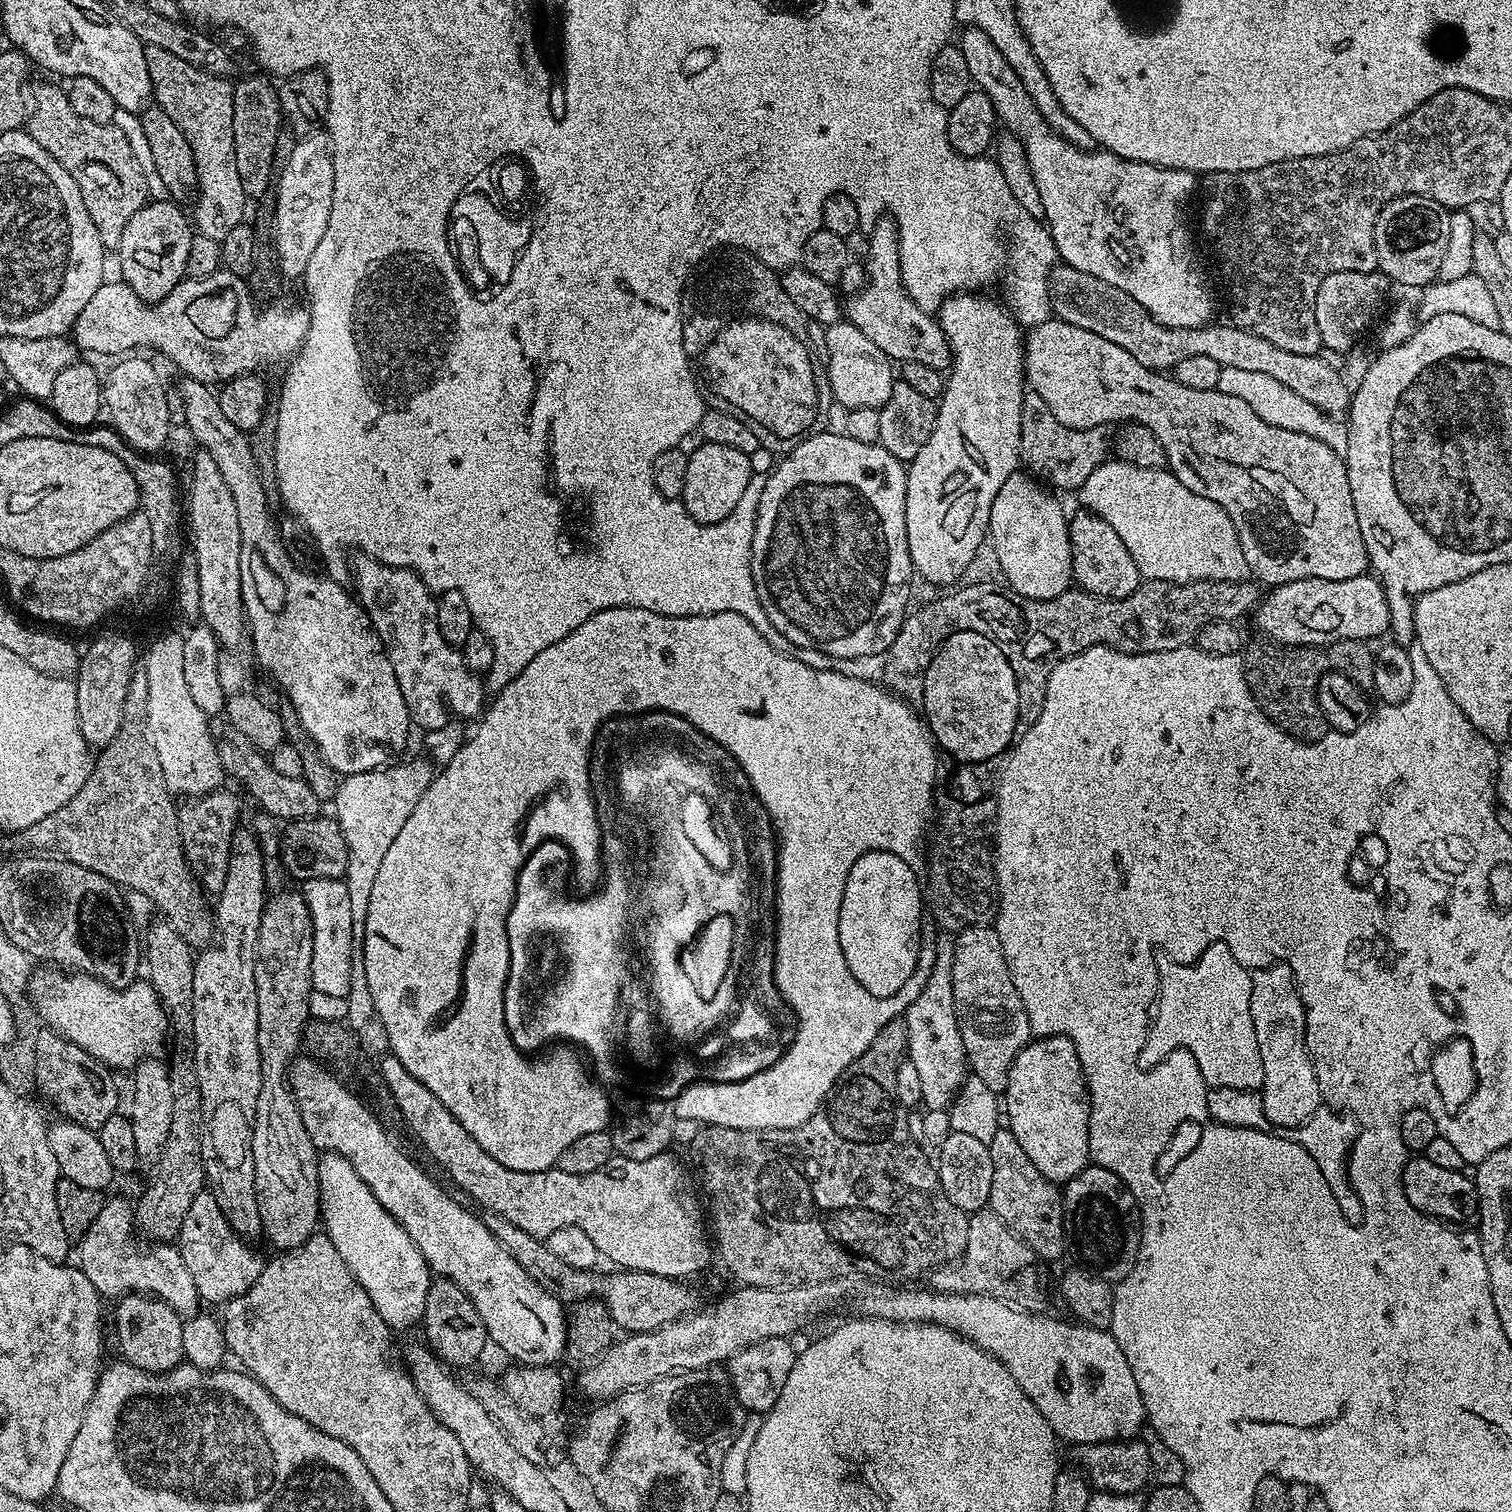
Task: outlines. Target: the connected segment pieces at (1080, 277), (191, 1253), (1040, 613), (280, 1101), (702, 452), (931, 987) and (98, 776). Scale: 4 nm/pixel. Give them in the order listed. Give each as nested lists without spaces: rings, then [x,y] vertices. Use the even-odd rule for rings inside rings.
[[[1063,262],[1053,268],[1048,285],[1055,319],[1065,320],[1070,326],[1082,326],[1082,330],[1090,330],[1114,342],[1114,346],[1122,346],[1134,354],[1142,366],[1153,370],[1172,370],[1178,362],[1182,362],[1182,358],[1206,354],[1206,358],[1214,358],[1214,362],[1223,367],[1258,370],[1262,374],[1270,374],[1270,378],[1278,378],[1282,386],[1290,386],[1294,394],[1306,398],[1306,402],[1318,406],[1325,414],[1344,414],[1350,407],[1350,388],[1344,385],[1335,366],[1323,360],[1323,355],[1290,354],[1290,350],[1282,350],[1274,346],[1274,342],[1266,342],[1266,338],[1246,328],[1238,328],[1232,322],[1209,322],[1202,328],[1168,328],[1159,324],[1145,308],[1138,306],[1126,290],[1118,290],[1118,286],[1110,286],[1110,282],[1102,282],[1102,278],[1094,278],[1094,274],[1086,274]]]
[[[207,1190],[190,1202],[190,1210],[182,1222],[178,1247],[182,1262],[186,1262],[186,1270],[190,1270],[190,1278],[194,1278],[194,1286],[205,1305],[223,1306],[238,1298],[238,1294],[246,1294],[246,1290],[258,1282],[258,1274],[262,1274],[266,1263],[265,1257],[260,1257],[252,1249],[253,1245],[238,1235],[230,1222],[226,1222],[218,1202]]]
[[[1251,579],[1242,580],[1191,580],[1188,584],[1175,584],[1165,580],[1144,580],[1134,590],[1134,594],[1120,599],[1102,599],[1100,596],[1091,595],[1081,588],[1069,588],[1064,593],[1052,600],[1030,599],[1014,591],[1013,589],[996,584],[963,585],[954,590],[954,600],[941,595],[936,600],[936,608],[962,608],[966,610],[966,600],[972,600],[972,618],[962,614],[958,616],[958,622],[974,622],[978,628],[990,628],[996,639],[996,644],[1006,644],[1000,649],[1013,665],[1017,681],[1023,689],[1043,691],[1044,685],[1052,673],[1053,666],[1067,657],[1080,653],[1084,649],[1090,649],[1094,645],[1106,645],[1108,648],[1118,649],[1119,652],[1165,652],[1166,650],[1178,650],[1187,648],[1195,641],[1198,630],[1206,626],[1206,622],[1218,622],[1219,620],[1239,621],[1239,616],[1244,616],[1253,611],[1262,599],[1261,585]]]
[[[284,892],[265,903],[260,919],[260,933],[256,947],[255,990],[258,994],[258,1050],[260,1051],[260,1093],[256,1099],[255,1122],[252,1127],[251,1150],[254,1155],[255,1196],[264,1227],[263,1235],[268,1236],[276,1250],[301,1248],[317,1231],[320,1219],[320,1183],[318,1182],[318,1150],[306,1134],[300,1107],[292,1097],[289,1072],[292,1061],[297,1059],[304,1039],[305,1025],[310,1020],[308,1000],[314,991],[310,960],[312,941],[312,919],[310,910],[301,893]]]
[[[700,442],[698,444],[696,449],[691,449],[688,452],[686,482],[682,486],[680,500],[690,514],[690,518],[694,518],[699,524],[721,524],[732,513],[742,498],[746,484],[754,473],[754,466],[752,466],[752,461],[754,460],[751,455],[742,453],[741,450],[736,450],[730,445],[716,445],[707,442]]]
[[[941,935],[936,943],[936,957],[931,964],[926,986],[922,986],[922,994],[910,1002],[902,1019],[908,1031],[907,1059],[912,1060],[918,1070],[922,1085],[920,1103],[930,1111],[942,1111],[951,1105],[956,1091],[964,1085],[969,1075],[968,1059],[962,1046],[962,1034],[958,1030],[958,1018],[954,1006],[954,986],[952,985],[952,945],[953,937]]]
[[[136,666],[133,670],[133,676],[130,678],[129,690],[126,693],[126,702],[122,711],[122,722],[118,728],[118,732],[114,734],[114,738],[104,747],[99,749],[98,755],[94,760],[94,767],[91,774],[86,778],[86,782],[82,786],[82,790],[78,790],[78,794],[74,794],[74,798],[70,798],[70,802],[66,802],[66,806],[58,806],[58,810],[54,810],[54,814],[46,814],[46,818],[41,818],[39,822],[34,822],[34,826],[26,826],[15,833],[14,840],[16,844],[28,854],[47,854],[53,858],[61,860],[69,860],[78,866],[82,866],[86,870],[94,870],[98,874],[102,874],[107,880],[112,881],[113,884],[119,886],[124,890],[131,890],[134,892],[141,892],[151,898],[153,905],[157,909],[160,908],[165,912],[167,923],[172,925],[178,935],[186,941],[194,950],[200,950],[205,947],[204,939],[208,935],[213,935],[214,932],[214,912],[210,907],[209,897],[206,895],[205,889],[201,888],[200,881],[197,880],[195,872],[192,867],[188,865],[188,859],[184,853],[184,843],[180,837],[180,817],[178,813],[178,804],[173,793],[168,790],[168,783],[166,782],[166,774],[162,770],[162,758],[158,758],[158,746],[156,745],[156,735],[150,726],[150,714],[148,709],[153,703],[153,696],[150,694],[150,685],[148,685],[148,669],[144,666]]]

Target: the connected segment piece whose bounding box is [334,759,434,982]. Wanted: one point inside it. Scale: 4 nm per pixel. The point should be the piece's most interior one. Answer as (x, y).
(371, 807)

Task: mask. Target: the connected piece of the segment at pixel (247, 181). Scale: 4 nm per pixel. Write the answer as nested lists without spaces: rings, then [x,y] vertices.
[[[264,74],[248,76],[233,85],[234,98],[233,125],[234,152],[238,178],[241,179],[245,197],[256,200],[264,190],[272,186],[276,170],[276,136],[282,129],[283,112],[280,95],[275,83]]]

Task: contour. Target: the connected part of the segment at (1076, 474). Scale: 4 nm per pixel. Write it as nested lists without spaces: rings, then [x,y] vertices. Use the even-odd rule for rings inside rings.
[[[1030,390],[1025,391],[1024,393],[1024,418],[1022,421],[1022,464],[1023,467],[1027,469],[1027,471],[1031,473],[1031,475],[1035,477],[1037,481],[1043,482],[1045,485],[1053,484],[1053,486],[1056,488],[1072,488],[1072,490],[1079,490],[1086,482],[1086,478],[1090,478],[1090,474],[1094,474],[1094,470],[1098,470],[1098,466],[1105,463],[1105,461],[1109,459],[1110,440],[1108,444],[1108,432],[1109,429],[1107,427],[1071,428],[1070,426],[1062,426],[1062,422],[1058,422],[1058,418],[1054,418],[1054,414],[1050,414],[1050,406],[1046,406],[1046,402],[1042,402],[1042,398],[1038,398],[1038,394],[1034,394]]]

